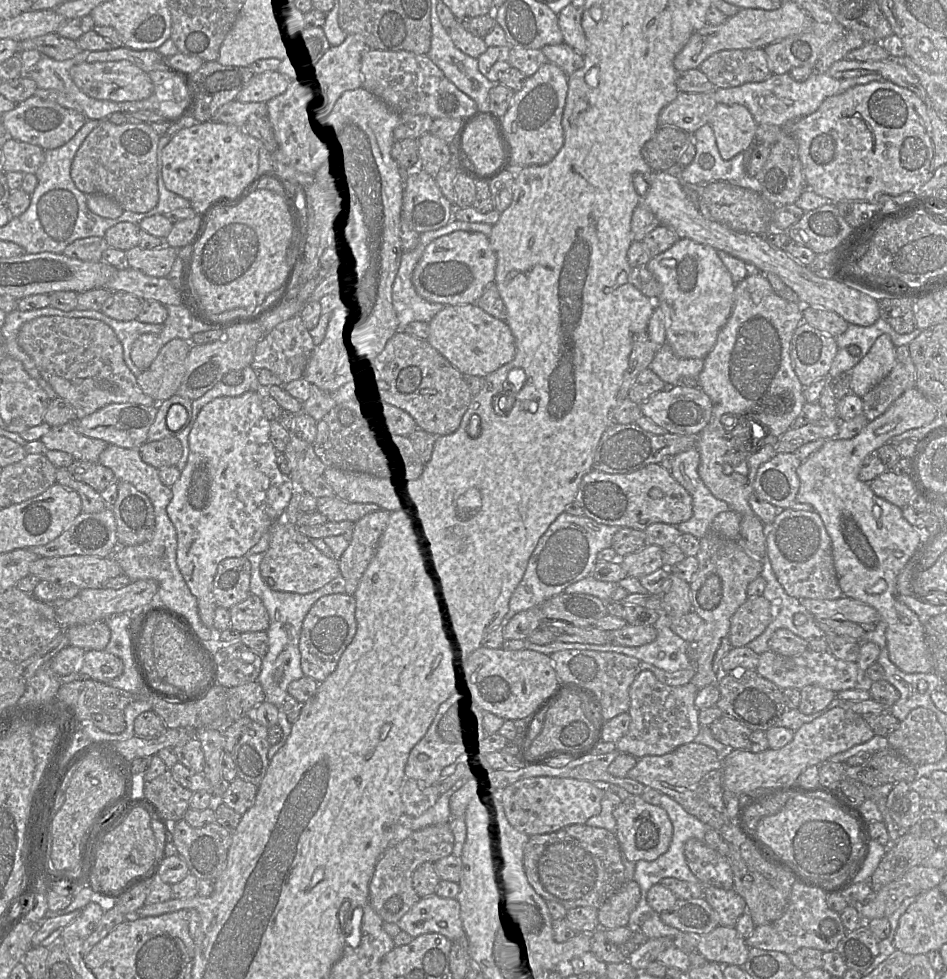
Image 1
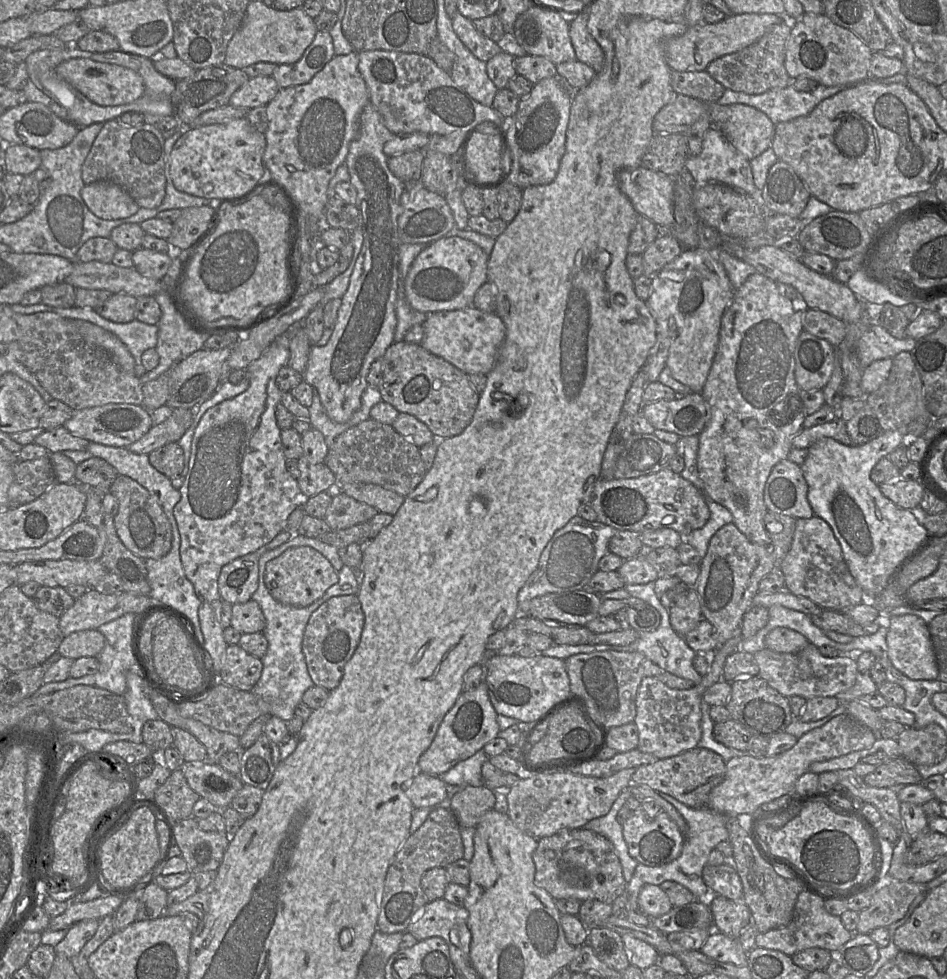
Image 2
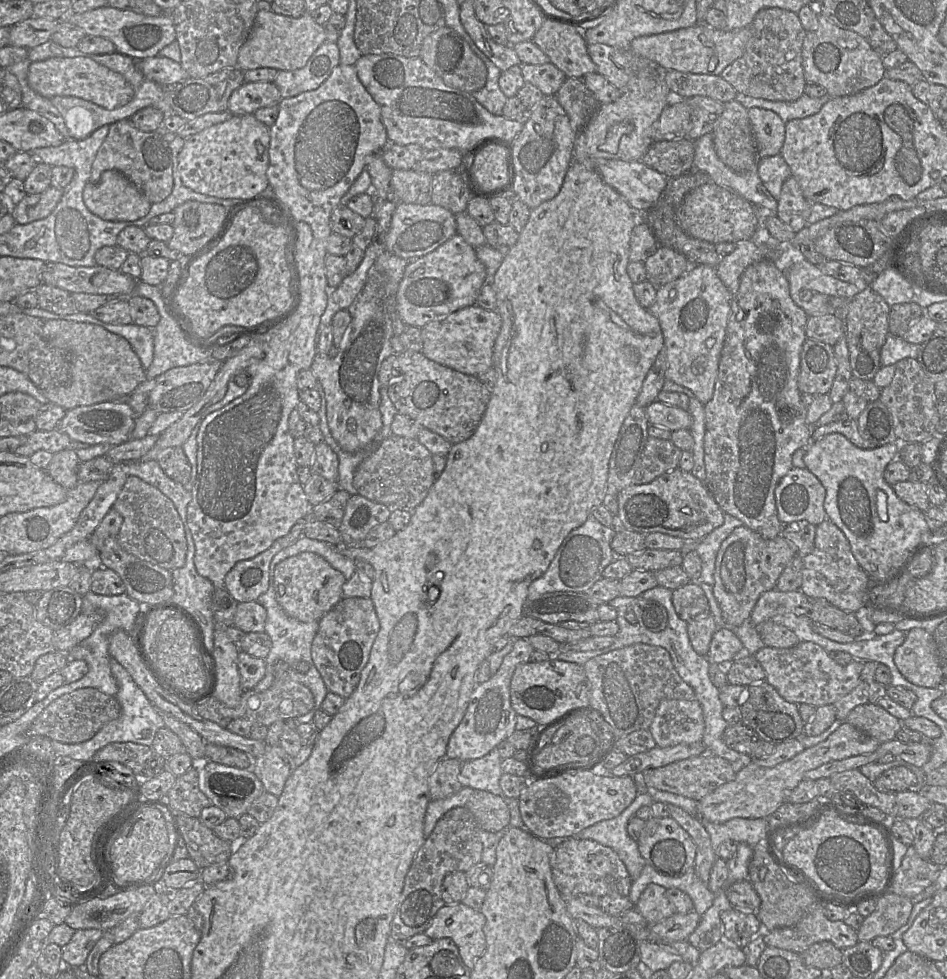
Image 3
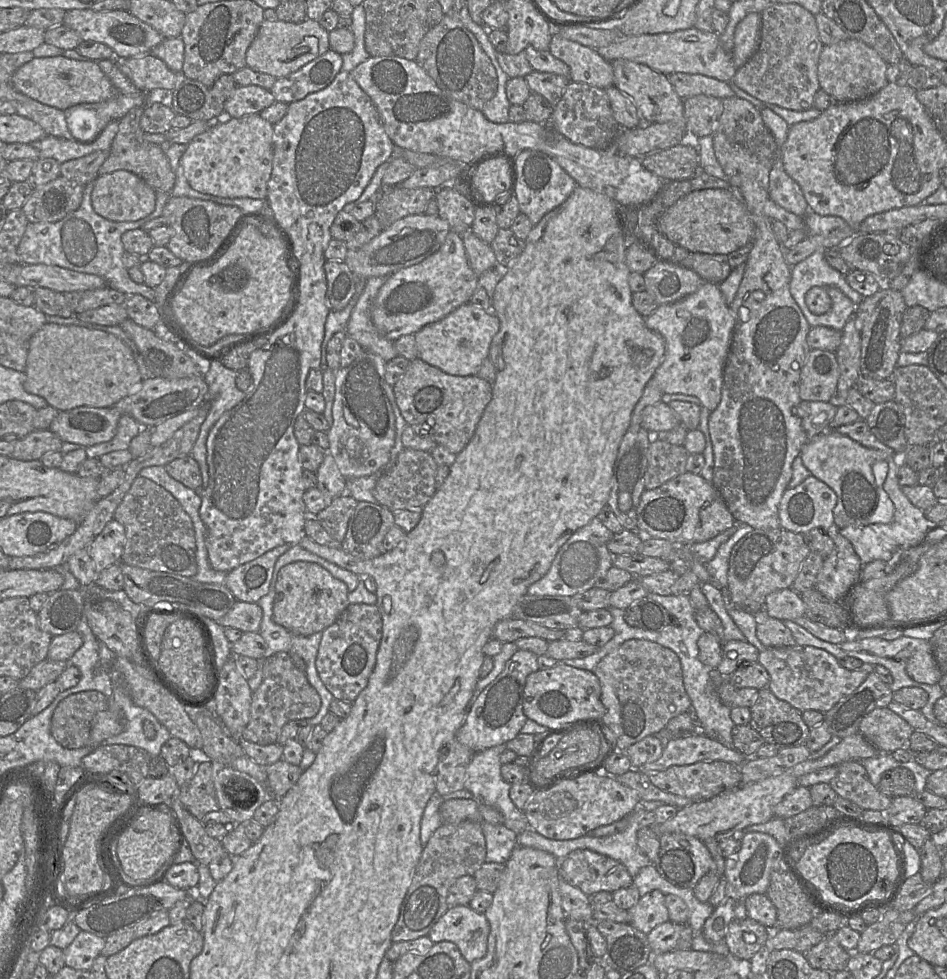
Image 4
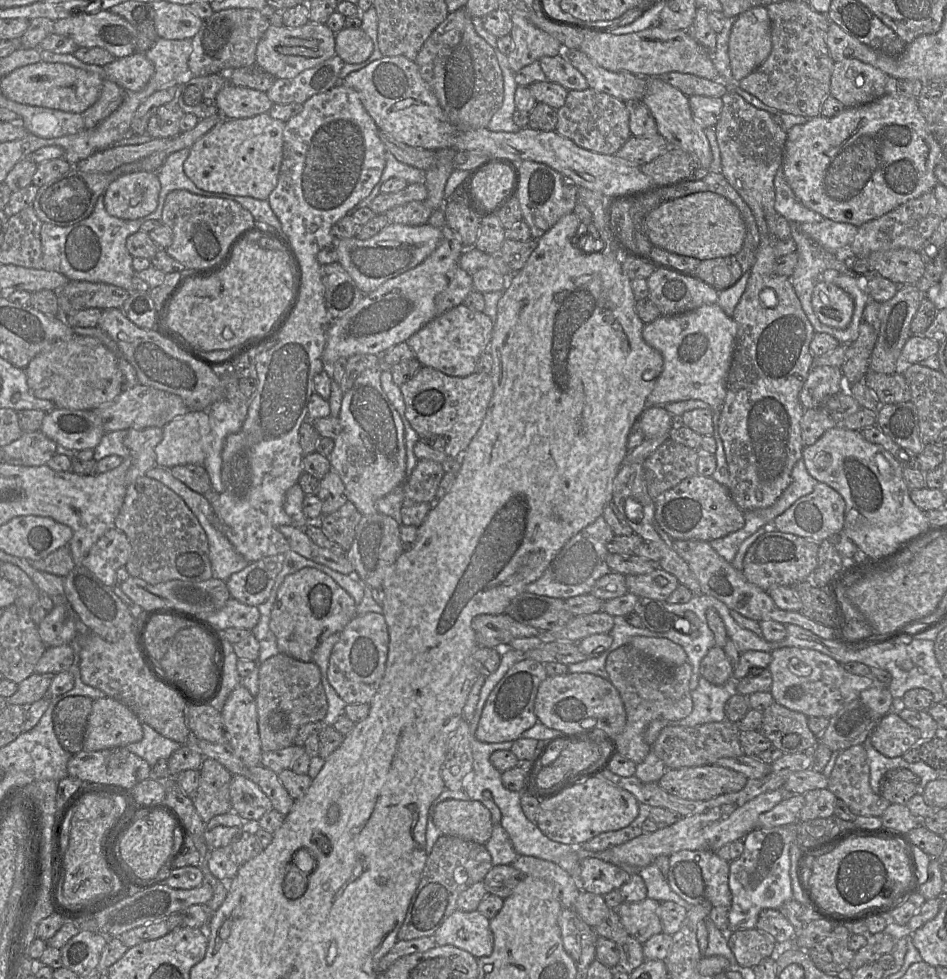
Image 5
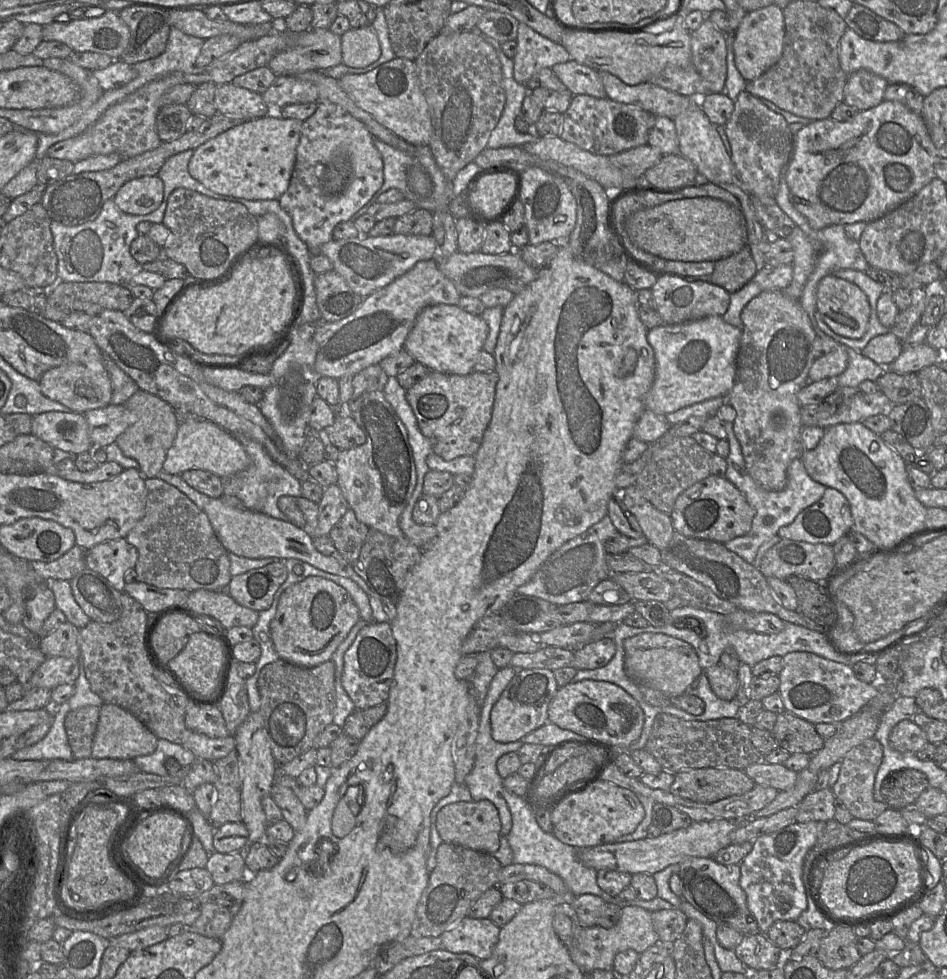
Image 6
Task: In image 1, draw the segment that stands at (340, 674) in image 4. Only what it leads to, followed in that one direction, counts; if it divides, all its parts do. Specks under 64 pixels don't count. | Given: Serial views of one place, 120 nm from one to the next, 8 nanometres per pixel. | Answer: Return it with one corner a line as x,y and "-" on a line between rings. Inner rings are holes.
348,594
321,597
311,607
302,624
299,651
305,676
323,682
337,667
339,659
356,633
355,599

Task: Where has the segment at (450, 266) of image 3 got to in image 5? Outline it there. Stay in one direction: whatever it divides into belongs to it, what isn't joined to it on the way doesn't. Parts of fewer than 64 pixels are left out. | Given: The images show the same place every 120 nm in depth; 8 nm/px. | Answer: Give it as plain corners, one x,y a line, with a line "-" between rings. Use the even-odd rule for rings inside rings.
445,224
443,239
422,263
365,294
358,305
340,319
330,323
322,361
330,367
340,358
356,354
382,355
393,346
405,342
432,319
461,305
473,290
471,275
459,265
464,246
457,233

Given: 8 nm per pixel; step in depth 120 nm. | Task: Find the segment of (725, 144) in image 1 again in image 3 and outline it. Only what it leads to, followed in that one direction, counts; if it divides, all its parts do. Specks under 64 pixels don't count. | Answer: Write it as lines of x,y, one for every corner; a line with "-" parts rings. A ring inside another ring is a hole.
758,107
748,109
748,115
760,158
780,154
786,131
780,116

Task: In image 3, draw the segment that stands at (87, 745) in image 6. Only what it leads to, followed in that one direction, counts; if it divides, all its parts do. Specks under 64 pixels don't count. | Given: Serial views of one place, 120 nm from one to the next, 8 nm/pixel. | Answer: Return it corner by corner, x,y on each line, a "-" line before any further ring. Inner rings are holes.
79,688
51,702
35,719
28,730
29,736
45,736
65,744
77,744
91,739
103,726
117,719
121,707
115,696
96,688

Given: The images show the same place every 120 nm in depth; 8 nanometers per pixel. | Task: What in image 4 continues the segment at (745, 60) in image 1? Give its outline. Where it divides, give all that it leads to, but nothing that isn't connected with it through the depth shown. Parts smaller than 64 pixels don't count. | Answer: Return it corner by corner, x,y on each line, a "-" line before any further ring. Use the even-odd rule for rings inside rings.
795,3
774,4
761,15
759,48
736,70
732,83
764,103
794,111
814,107
814,96
820,89
817,67
824,47
815,15

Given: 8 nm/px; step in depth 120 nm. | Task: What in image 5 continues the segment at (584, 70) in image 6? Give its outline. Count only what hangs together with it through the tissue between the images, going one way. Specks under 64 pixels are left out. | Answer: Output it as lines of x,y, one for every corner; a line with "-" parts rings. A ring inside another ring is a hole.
563,54
544,56
538,62
549,81
560,84
568,91
582,91
589,88
583,74

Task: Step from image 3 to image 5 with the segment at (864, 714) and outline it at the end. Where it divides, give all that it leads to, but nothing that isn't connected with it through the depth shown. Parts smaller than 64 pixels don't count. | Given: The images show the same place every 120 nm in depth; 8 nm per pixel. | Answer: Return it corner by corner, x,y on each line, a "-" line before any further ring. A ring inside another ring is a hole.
896,711
883,716
869,736
870,745
888,758
902,757
921,741
919,731
899,717

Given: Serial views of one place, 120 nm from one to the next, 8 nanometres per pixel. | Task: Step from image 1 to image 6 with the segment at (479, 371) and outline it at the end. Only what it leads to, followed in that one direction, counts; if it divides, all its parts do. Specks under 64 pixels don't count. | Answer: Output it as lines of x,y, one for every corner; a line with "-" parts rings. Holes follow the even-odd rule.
438,304
424,308
407,335
403,349
431,371
467,375
473,371
488,335
488,325
481,316
470,314
457,305

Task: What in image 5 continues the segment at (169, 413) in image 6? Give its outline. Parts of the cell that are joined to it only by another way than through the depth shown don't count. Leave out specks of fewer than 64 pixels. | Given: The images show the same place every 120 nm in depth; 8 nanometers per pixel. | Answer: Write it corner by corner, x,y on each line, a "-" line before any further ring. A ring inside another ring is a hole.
160,427
128,430
124,443
130,449
133,464
125,476
127,486
134,483
137,478
145,476
149,469
157,466
155,448
162,439
163,428

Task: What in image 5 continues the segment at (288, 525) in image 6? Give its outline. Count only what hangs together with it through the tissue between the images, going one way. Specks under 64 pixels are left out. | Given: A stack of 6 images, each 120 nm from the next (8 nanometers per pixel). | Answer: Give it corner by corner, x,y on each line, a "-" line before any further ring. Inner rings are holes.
285,525
280,526
279,530
288,541
290,550
306,559
327,566
336,572
351,577
355,576
353,566
346,556
338,556
328,549
317,546
305,534
303,529
296,528
292,525

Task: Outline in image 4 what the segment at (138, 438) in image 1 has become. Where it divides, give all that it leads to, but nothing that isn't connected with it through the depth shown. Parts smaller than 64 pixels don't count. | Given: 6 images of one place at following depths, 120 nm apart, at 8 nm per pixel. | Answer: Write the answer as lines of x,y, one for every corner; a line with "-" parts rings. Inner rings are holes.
80,406
59,412
49,430
63,442
88,447
110,441
116,434
120,417
121,413
114,406

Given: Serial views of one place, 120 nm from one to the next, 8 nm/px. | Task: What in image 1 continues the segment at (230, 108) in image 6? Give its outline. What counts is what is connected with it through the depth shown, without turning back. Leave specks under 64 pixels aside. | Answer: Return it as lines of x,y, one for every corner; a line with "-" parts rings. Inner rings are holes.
278,71
254,74
239,92
236,100
240,102
265,102
284,93
289,80

